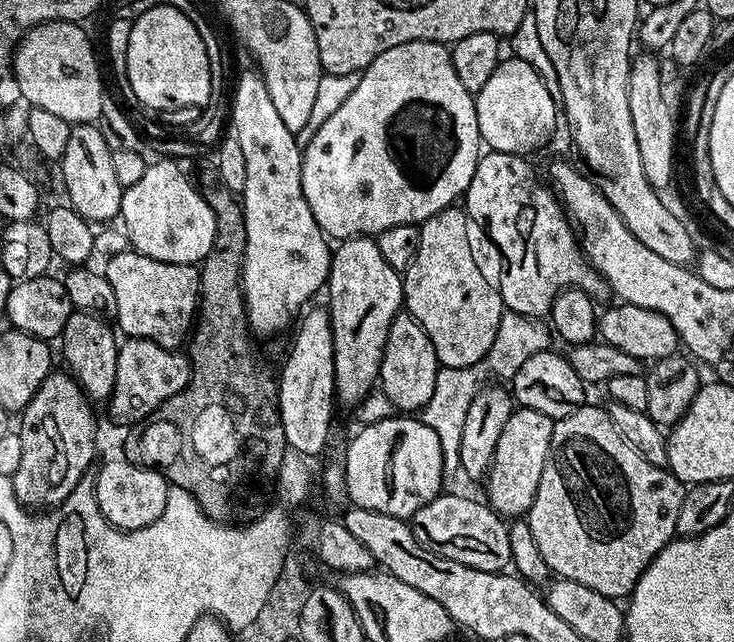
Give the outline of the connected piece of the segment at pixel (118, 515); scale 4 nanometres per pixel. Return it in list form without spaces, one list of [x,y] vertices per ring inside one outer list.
[[[108,458],[103,462],[105,464],[101,466],[100,473],[94,476],[94,483],[98,510],[102,518],[106,518],[106,522],[122,529],[123,532],[129,532],[142,526],[150,526],[150,522],[162,518],[170,485],[161,472],[155,468],[132,464],[126,458]]]

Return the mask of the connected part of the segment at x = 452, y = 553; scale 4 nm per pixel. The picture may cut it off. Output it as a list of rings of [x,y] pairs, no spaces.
[[[441,494],[418,509],[410,517],[410,523],[418,542],[427,544],[432,551],[454,562],[462,562],[474,570],[503,573],[512,563],[508,524],[505,517],[487,503],[479,504],[468,496]]]

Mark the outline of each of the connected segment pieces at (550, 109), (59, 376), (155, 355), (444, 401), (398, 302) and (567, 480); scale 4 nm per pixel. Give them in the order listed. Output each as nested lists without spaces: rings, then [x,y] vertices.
[[[515,58],[501,59],[490,74],[486,86],[475,93],[478,130],[481,141],[493,152],[509,152],[524,156],[540,148],[552,136],[558,120],[558,100],[546,90],[546,82],[538,78],[538,70]]]
[[[53,370],[38,386],[34,398],[19,413],[18,431],[22,438],[22,459],[18,461],[18,470],[12,476],[12,486],[16,500],[29,510],[47,510],[55,508],[78,486],[78,482],[85,479],[92,459],[97,459],[95,448],[95,428],[98,416],[92,413],[93,405],[90,403],[79,384],[72,379],[67,371]]]
[[[129,336],[117,347],[116,353],[118,366],[114,370],[114,390],[106,407],[112,411],[111,419],[118,425],[136,426],[147,420],[157,408],[181,392],[192,377],[192,364],[183,351],[163,348],[146,338]]]
[[[506,310],[499,320],[498,333],[491,342],[487,355],[472,367],[442,366],[435,378],[434,393],[430,402],[421,409],[420,418],[438,434],[439,445],[442,446],[443,466],[447,477],[457,475],[460,469],[460,448],[462,427],[466,422],[466,413],[470,410],[470,402],[475,398],[481,386],[488,378],[496,378],[498,382],[508,382],[517,374],[530,356],[547,351],[552,339],[551,327],[541,319],[522,316],[516,311]]]
[[[354,236],[335,245],[328,271],[326,307],[332,318],[334,334],[334,378],[336,400],[356,406],[374,388],[380,375],[390,322],[402,311],[404,281],[382,258],[375,239]]]
[[[585,402],[572,413],[566,414],[553,423],[546,466],[542,466],[542,478],[538,482],[538,490],[534,494],[534,502],[530,510],[526,513],[526,519],[530,530],[534,533],[534,542],[542,558],[546,558],[546,566],[557,577],[573,580],[582,586],[590,586],[590,590],[598,590],[598,594],[603,596],[627,598],[632,595],[638,578],[648,569],[650,562],[676,536],[678,510],[682,510],[685,491],[685,485],[681,484],[673,472],[669,472],[667,467],[659,468],[646,462],[646,458],[642,458],[642,454],[638,454],[638,450],[634,450],[634,446],[630,446],[622,438],[622,434],[618,434],[618,430],[614,430],[614,422],[610,422],[607,411],[603,407],[595,408],[591,402]]]

